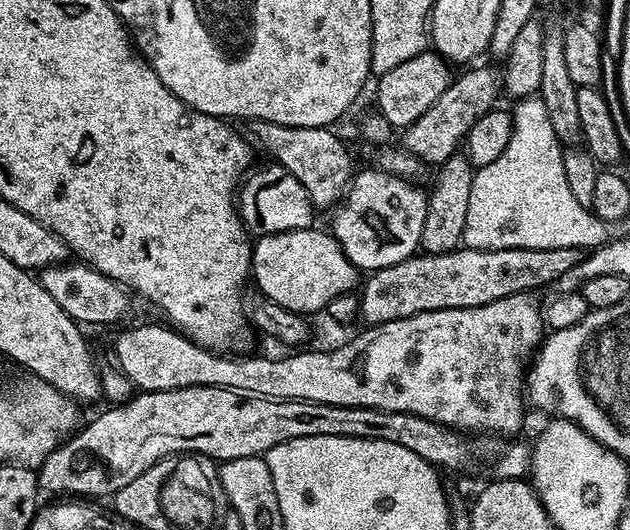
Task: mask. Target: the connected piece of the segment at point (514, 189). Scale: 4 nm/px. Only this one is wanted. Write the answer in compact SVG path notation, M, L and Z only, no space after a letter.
M520 98L515 101L515 104L516 108L513 107L511 109L512 133L510 134L510 142L506 146L506 150L502 150L502 155L496 161L490 162L490 166L482 166L475 169L469 205L466 211L463 243L469 248L477 248L478 250L506 250L507 248L529 248L530 250L550 250L551 248L599 249L596 247L599 244L606 243L608 240L610 225L606 221L598 219L589 209L584 208L582 202L578 202L578 198L574 198L573 192L570 191L570 186L566 186L564 148L561 145L560 139L554 134L554 126L550 126L550 114L546 114L546 106L539 98Z

